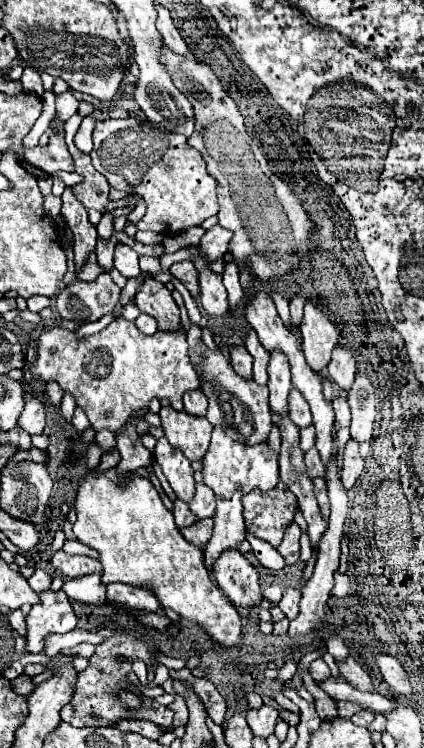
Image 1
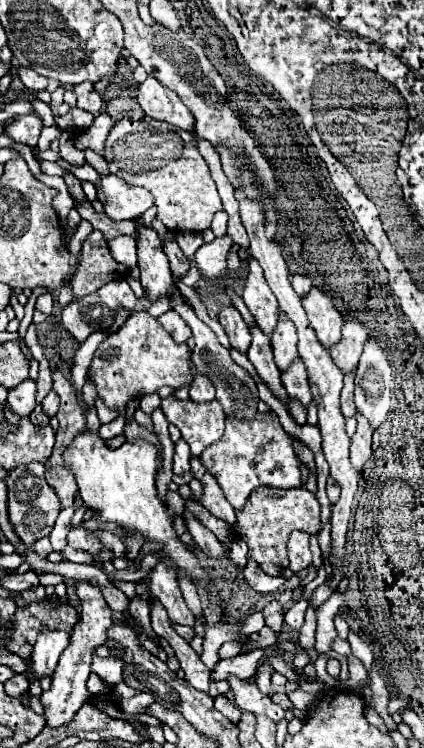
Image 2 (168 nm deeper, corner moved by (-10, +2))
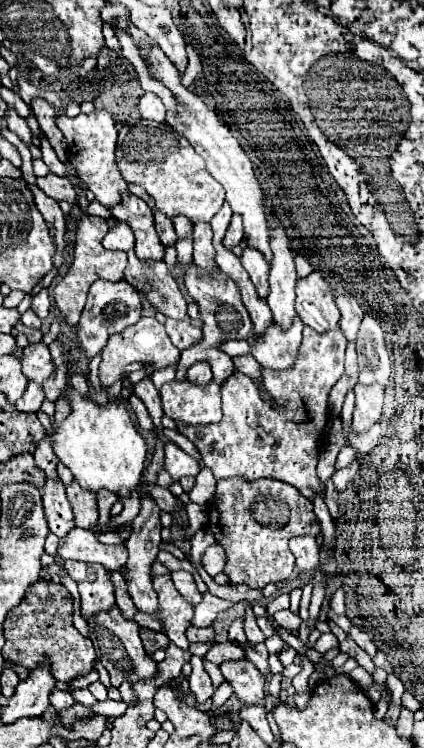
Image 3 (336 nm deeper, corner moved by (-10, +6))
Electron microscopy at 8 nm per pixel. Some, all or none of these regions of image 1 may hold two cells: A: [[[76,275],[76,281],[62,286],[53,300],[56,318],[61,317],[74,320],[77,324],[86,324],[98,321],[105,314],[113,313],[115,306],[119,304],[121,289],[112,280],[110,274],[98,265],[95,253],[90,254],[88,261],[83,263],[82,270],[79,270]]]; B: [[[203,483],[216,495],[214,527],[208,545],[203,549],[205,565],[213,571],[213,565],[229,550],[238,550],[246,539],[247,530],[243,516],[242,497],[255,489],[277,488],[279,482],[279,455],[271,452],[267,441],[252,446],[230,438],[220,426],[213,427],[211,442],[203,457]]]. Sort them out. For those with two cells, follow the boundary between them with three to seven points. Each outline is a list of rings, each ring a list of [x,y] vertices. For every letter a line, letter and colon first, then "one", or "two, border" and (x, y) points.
A: two, border (104, 272), (89, 281), (76, 279)
B: one

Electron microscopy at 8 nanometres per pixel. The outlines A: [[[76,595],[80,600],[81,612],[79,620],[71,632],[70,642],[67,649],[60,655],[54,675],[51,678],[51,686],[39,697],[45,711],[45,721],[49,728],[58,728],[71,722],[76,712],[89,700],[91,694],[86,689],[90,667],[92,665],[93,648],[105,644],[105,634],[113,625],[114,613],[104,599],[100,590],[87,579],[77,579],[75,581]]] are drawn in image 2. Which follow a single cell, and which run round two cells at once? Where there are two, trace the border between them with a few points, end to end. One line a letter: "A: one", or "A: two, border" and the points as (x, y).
A: one

